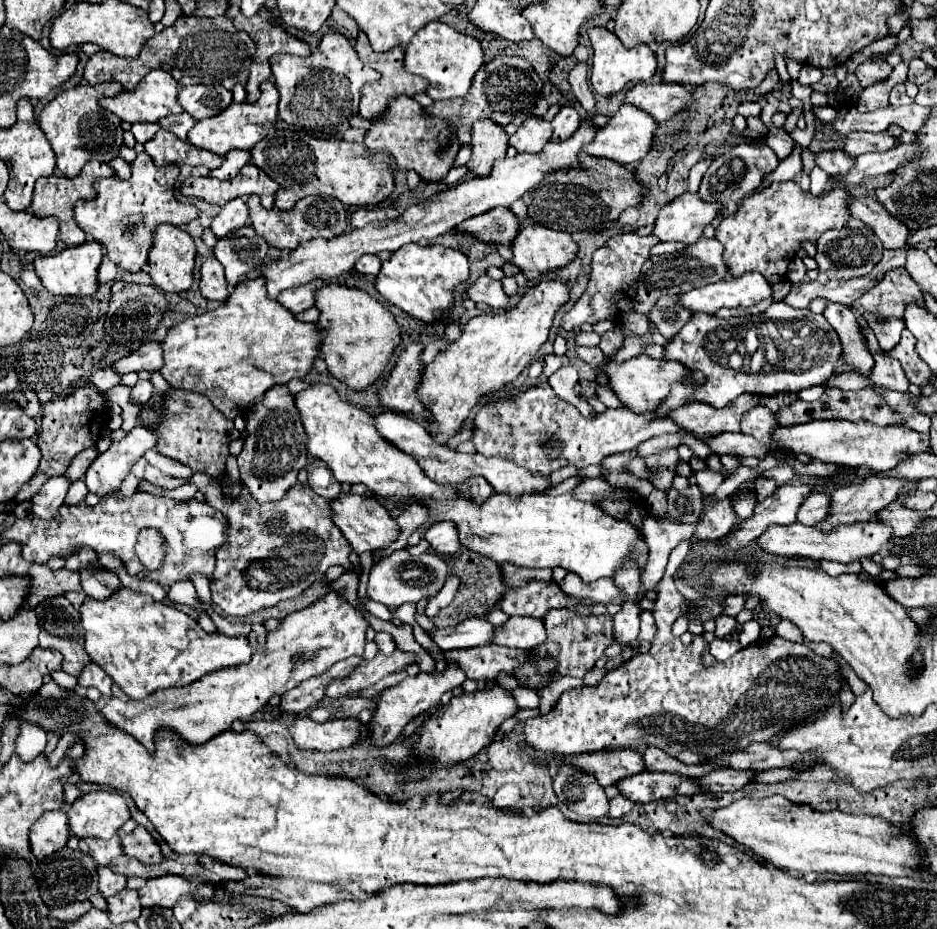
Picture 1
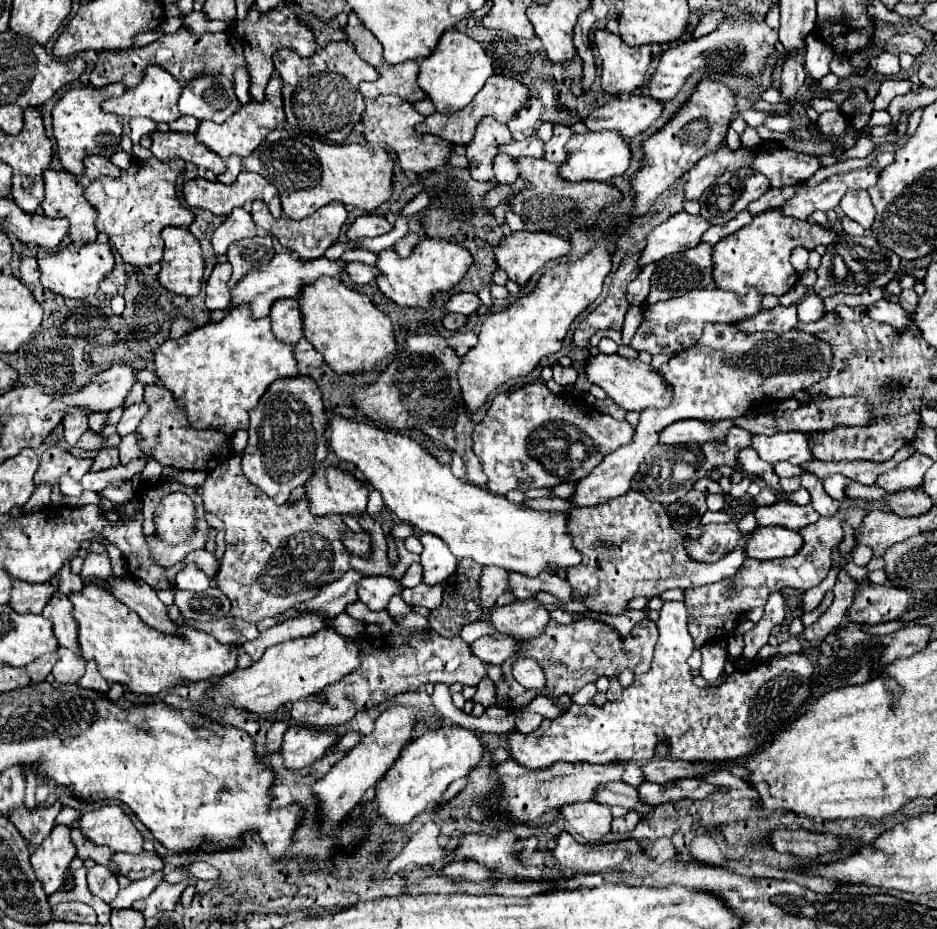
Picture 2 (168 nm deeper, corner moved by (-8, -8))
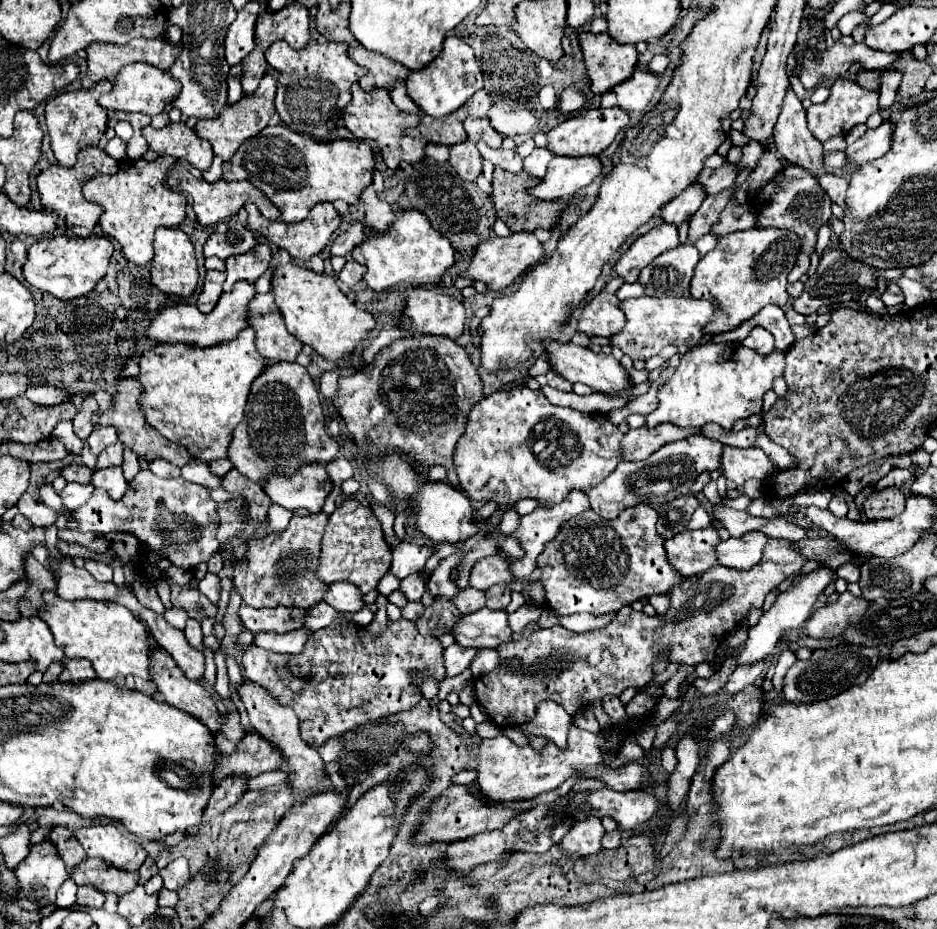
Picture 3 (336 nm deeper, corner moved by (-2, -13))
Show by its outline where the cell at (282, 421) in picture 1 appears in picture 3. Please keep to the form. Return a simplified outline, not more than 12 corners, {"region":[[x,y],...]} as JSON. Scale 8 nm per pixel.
{"region":[[297,362],[255,382],[229,460],[253,482],[335,460]]}

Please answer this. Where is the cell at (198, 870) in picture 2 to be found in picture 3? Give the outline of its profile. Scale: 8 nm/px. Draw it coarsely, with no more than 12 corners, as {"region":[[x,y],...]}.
{"region":[[177,858],[159,870],[167,890],[179,890],[191,882],[189,862]]}

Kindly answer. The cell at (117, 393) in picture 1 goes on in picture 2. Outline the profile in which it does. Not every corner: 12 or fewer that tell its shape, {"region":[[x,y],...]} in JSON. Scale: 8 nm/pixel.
{"region":[[108,412],[92,413],[90,429],[100,433],[106,426]]}

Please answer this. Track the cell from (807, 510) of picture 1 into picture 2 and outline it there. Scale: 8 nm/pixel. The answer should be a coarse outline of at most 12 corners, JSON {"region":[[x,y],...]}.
{"region":[[779,501],[759,507],[759,525],[783,525],[793,531],[815,523],[813,505]]}

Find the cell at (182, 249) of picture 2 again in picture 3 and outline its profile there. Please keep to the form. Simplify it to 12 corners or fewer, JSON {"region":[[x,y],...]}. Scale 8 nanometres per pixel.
{"region":[[157,228],[151,282],[189,298],[195,250],[179,228]]}

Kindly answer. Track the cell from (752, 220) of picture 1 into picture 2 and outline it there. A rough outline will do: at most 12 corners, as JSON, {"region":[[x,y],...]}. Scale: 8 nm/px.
{"region":[[765,211],[713,247],[717,289],[785,295],[827,229]]}

